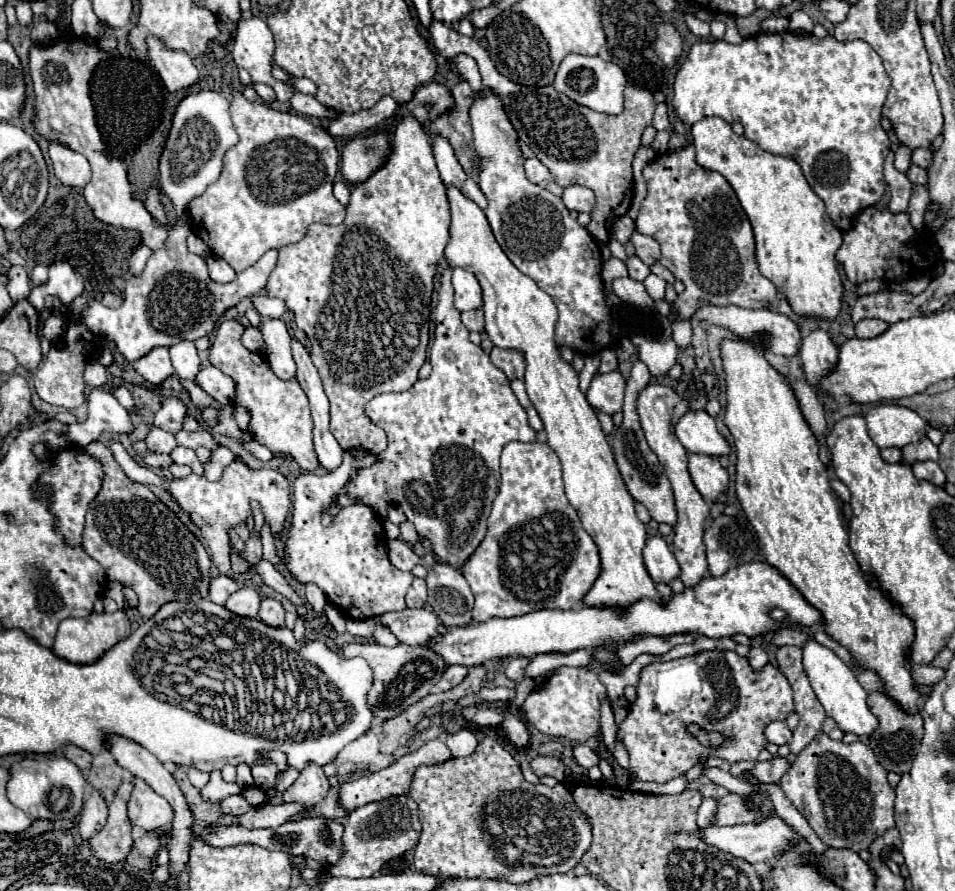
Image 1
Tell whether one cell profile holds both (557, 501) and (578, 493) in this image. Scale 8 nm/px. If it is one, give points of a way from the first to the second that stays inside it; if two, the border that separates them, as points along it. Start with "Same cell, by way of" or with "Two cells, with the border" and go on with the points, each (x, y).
Two cells, with the border (546, 442), (559, 457), (562, 466), (565, 494), (571, 506), (579, 513), (583, 528), (593, 538), (599, 549), (601, 570)

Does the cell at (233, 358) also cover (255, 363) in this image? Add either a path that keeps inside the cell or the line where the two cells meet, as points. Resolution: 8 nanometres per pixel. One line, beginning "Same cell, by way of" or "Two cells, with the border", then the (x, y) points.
Same cell, by way of (244, 366)

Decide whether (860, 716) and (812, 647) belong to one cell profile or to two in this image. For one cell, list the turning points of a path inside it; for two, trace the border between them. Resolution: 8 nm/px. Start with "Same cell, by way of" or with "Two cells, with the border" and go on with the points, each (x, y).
Same cell, by way of (832, 687)

